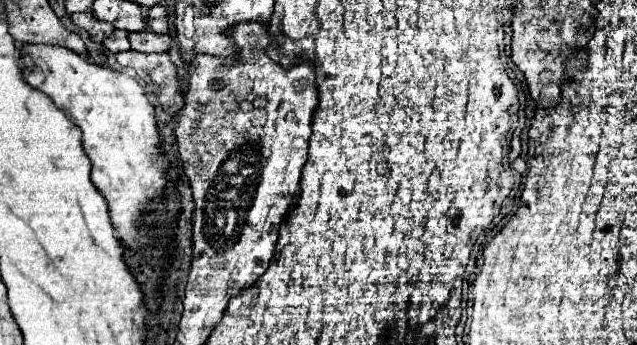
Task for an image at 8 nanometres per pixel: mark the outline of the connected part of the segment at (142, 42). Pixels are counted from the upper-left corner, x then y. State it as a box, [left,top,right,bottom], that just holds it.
[129,31,171,53]

